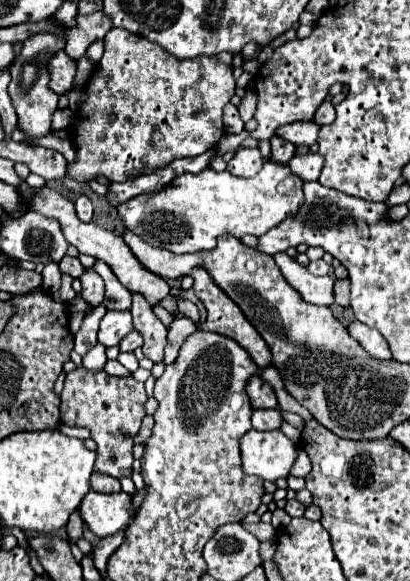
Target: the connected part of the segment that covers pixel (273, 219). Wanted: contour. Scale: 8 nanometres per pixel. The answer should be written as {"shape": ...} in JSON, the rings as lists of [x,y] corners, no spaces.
{"shape":[[[266,162],[252,178],[238,178],[228,170],[216,172],[208,168],[200,174],[182,174],[164,186],[164,190],[140,194],[140,198],[122,202],[116,210],[124,228],[152,246],[176,254],[202,252],[214,250],[222,234],[232,234],[234,238],[246,234],[262,236],[270,228],[276,228],[304,204],[302,186],[304,182],[300,176],[292,174],[286,164],[276,162]]]}

